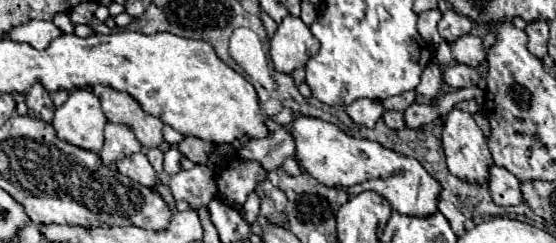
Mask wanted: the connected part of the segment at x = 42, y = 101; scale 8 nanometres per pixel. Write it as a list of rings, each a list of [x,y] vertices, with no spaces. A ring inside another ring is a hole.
[[[36,83],[36,85],[28,91],[28,95],[26,95],[26,105],[28,105],[28,109],[32,111],[32,113],[28,113],[30,117],[40,119],[40,121],[44,121],[44,123],[50,123],[50,121],[52,121],[56,107],[52,105],[50,93],[46,93],[40,83]]]

